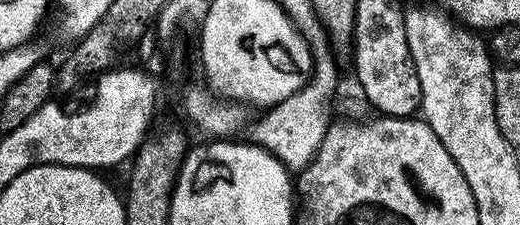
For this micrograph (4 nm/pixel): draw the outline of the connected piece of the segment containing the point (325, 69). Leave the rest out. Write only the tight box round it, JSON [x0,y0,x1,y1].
[249,28,339,174]

